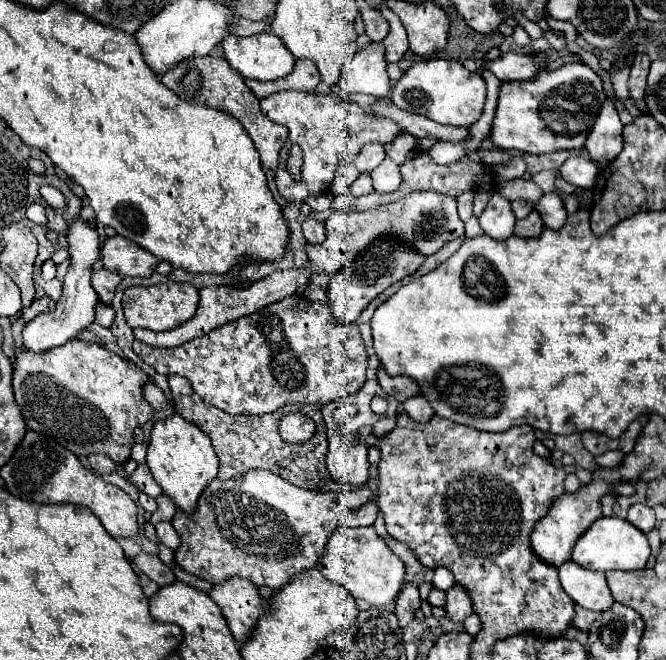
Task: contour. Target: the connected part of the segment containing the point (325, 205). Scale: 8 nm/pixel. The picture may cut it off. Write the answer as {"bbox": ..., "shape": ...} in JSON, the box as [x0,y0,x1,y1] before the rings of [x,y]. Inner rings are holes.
{"bbox":[304,193,333,212],"shape":[[[324,193],[323,195],[307,197],[304,201],[313,211],[323,212],[330,208],[333,196],[331,193]]]}

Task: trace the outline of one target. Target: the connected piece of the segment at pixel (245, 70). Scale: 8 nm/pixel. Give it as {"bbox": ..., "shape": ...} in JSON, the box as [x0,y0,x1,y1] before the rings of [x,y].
{"bbox":[221,33,295,81],"shape":[[[261,33],[255,37],[229,35],[221,45],[229,65],[247,79],[275,81],[287,77],[295,69],[291,51],[273,33]]]}

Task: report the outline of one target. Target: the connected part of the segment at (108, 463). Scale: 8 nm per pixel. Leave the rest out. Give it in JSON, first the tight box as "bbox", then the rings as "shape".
{"bbox":[89,455,117,475],"shape":[[[89,455],[89,463],[93,467],[95,473],[105,475],[105,473],[113,473],[117,469],[117,463],[113,463],[109,457],[105,455]]]}

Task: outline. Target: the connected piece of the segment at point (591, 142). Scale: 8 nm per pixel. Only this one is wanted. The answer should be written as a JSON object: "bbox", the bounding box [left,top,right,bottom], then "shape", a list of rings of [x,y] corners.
{"bbox":[585,101,623,165],"shape":[[[605,101],[593,125],[593,131],[585,141],[585,151],[589,153],[589,159],[593,163],[601,165],[601,163],[613,163],[613,159],[617,159],[621,149],[623,149],[623,125],[619,121],[613,103]]]}

